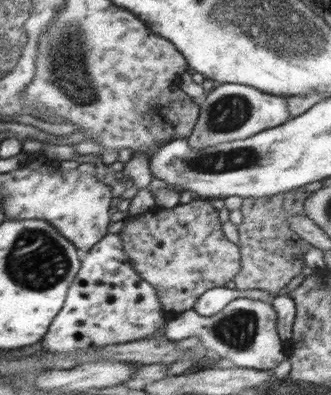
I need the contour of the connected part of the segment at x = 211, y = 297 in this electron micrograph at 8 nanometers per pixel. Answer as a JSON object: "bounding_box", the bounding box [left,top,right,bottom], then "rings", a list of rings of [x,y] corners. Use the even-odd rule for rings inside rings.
{"bounding_box":[193,286,275,317],"rings":[[[225,286],[210,288],[200,295],[194,304],[193,310],[198,315],[210,317],[217,314],[225,305],[238,298],[260,299],[269,302],[275,299],[275,295],[270,294],[263,289],[230,289]]]}

